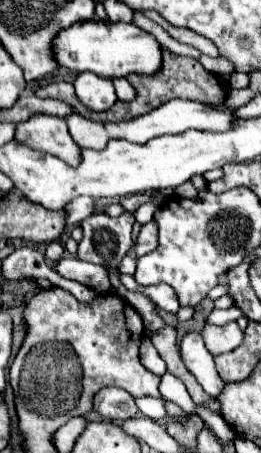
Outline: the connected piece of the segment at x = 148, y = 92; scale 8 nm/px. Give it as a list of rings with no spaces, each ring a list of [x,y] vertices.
[[[164,50],[164,66],[162,70],[156,74],[156,76],[138,76],[138,74],[130,74],[128,76],[128,82],[134,86],[136,90],[136,98],[132,102],[116,102],[110,110],[106,112],[92,112],[88,108],[84,108],[76,94],[74,94],[74,86],[70,82],[54,82],[46,88],[40,88],[36,94],[46,98],[58,98],[70,106],[76,108],[76,112],[80,112],[82,116],[86,118],[92,118],[92,120],[98,120],[98,122],[120,122],[120,120],[130,120],[130,118],[136,118],[136,116],[142,116],[142,114],[148,114],[152,112],[154,108],[158,108],[160,104],[172,100],[172,98],[186,98],[186,100],[196,100],[196,102],[224,102],[226,98],[226,88],[220,84],[218,76],[206,72],[202,68],[202,64],[194,58],[186,58],[186,56],[176,56],[176,54],[170,54],[168,50]]]

